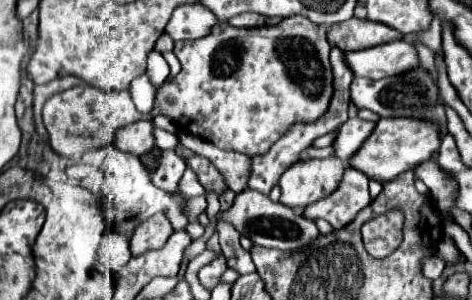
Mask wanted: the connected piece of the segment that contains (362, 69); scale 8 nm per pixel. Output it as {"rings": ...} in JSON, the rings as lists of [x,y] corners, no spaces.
{"rings":[[[391,41],[385,45],[375,45],[365,51],[345,53],[345,63],[355,77],[385,79],[389,75],[399,75],[419,65],[417,53],[407,41]]]}

